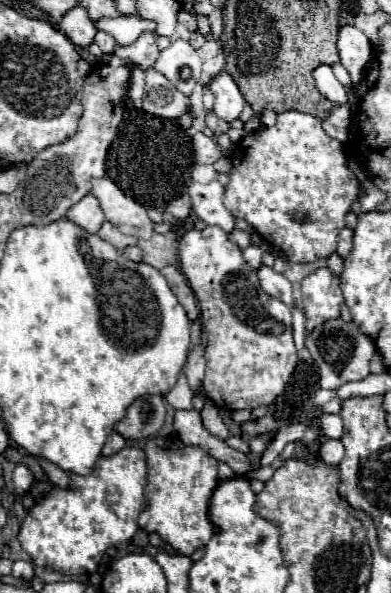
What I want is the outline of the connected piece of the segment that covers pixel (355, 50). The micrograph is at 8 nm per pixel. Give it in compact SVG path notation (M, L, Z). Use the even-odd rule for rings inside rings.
M342 26L338 34L338 50L340 50L340 62L350 72L354 84L358 84L364 78L370 60L372 52L370 40L356 26Z

